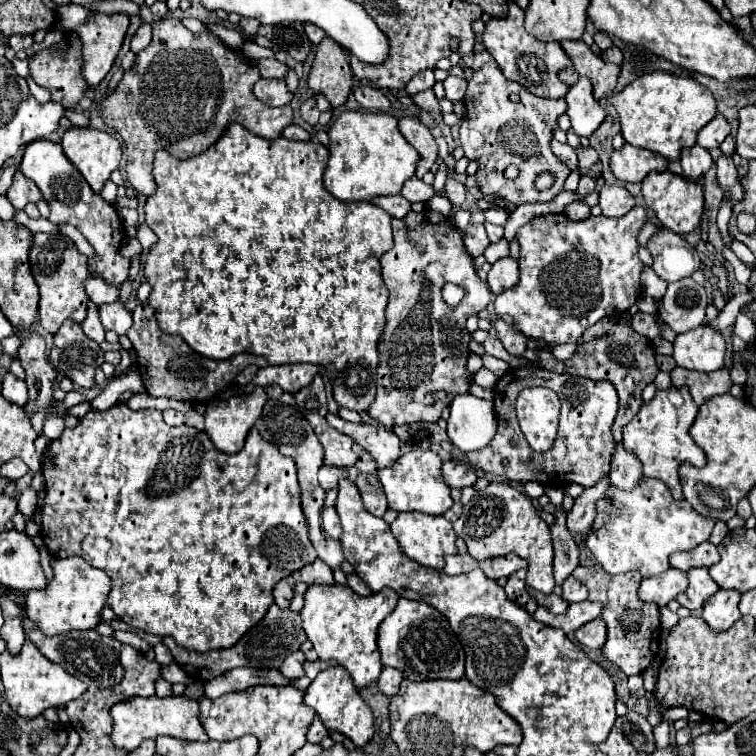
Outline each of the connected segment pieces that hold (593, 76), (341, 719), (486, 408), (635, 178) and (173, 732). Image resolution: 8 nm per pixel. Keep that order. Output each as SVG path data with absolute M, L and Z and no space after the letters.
M561 41L565 53L573 59L573 65L559 73L559 79L567 85L575 85L579 77L587 77L593 83L595 99L601 99L605 93L611 93L617 85L619 65L605 63L599 55L595 55L587 43L583 41Z
M329 667L321 671L305 691L305 705L313 707L327 729L341 731L357 747L363 747L375 733L375 719L367 703L361 699L357 687L351 683L351 675L343 667Z
M471 393L455 395L447 419L449 441L463 453L477 451L491 443L497 431L493 401L479 399Z
M625 143L621 149L611 153L611 173L619 181L629 181L629 183L641 183L651 171L665 171L667 169L667 159L647 151L633 147Z
M187 695L179 697L131 697L127 701L115 703L111 707L111 717L113 717L113 731L111 731L111 741L115 747L123 747L127 751L133 751L141 745L145 739L155 739L159 735L183 739L183 741L207 741L205 729L199 721L199 703L189 699Z

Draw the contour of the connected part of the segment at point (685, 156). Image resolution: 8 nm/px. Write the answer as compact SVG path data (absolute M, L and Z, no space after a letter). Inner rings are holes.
M693 145L685 151L681 151L681 167L683 167L683 175L687 179L697 181L703 173L709 171L711 165L713 165L713 159L711 159L709 151L699 145Z

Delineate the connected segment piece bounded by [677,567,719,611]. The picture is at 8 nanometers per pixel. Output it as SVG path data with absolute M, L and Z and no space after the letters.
M691 567L691 569L687 571L687 577L689 577L689 587L687 587L687 591L683 591L683 593L677 597L677 601L679 601L683 607L691 609L691 611L699 611L699 609L703 607L703 603L705 603L711 595L715 595L715 593L719 591L719 587L717 587L717 583L709 577L709 573L707 573L705 567Z

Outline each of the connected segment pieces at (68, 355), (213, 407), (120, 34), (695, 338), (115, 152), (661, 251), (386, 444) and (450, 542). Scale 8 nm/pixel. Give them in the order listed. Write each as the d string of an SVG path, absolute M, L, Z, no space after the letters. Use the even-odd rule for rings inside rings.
M65 321L53 335L49 361L61 375L71 375L75 385L91 389L95 385L95 369L101 367L105 359L99 343L93 343L87 335L83 335L79 323Z
M255 387L249 395L229 397L223 401L213 401L205 411L205 433L213 445L223 453L237 453L249 429L261 415L267 401L263 387Z
M93 13L85 25L77 27L83 43L83 77L89 87L97 87L109 73L129 27L129 15Z
M701 325L693 331L679 333L673 345L673 359L679 367L695 371L717 371L723 367L727 343L721 331L709 325Z
M71 127L65 131L61 145L67 159L79 169L95 193L101 191L121 161L119 141L99 129Z
M665 227L649 239L647 249L653 257L655 273L667 283L691 277L693 271L700 269L700 258L693 247L679 235Z
M327 415L327 423L337 431L349 435L355 443L359 443L367 453L373 455L377 469L389 467L399 459L399 437L385 427L375 425L355 425L337 415Z
M403 511L397 515L397 519L391 523L391 531L401 547L401 551L417 561L419 565L425 565L425 567L431 567L431 569L437 569L441 571L443 565L445 565L445 555L453 555L457 553L457 547L455 547L455 531L451 527L451 523L445 519L445 517L435 517L435 515L427 515L427 513L409 513L409 511Z

